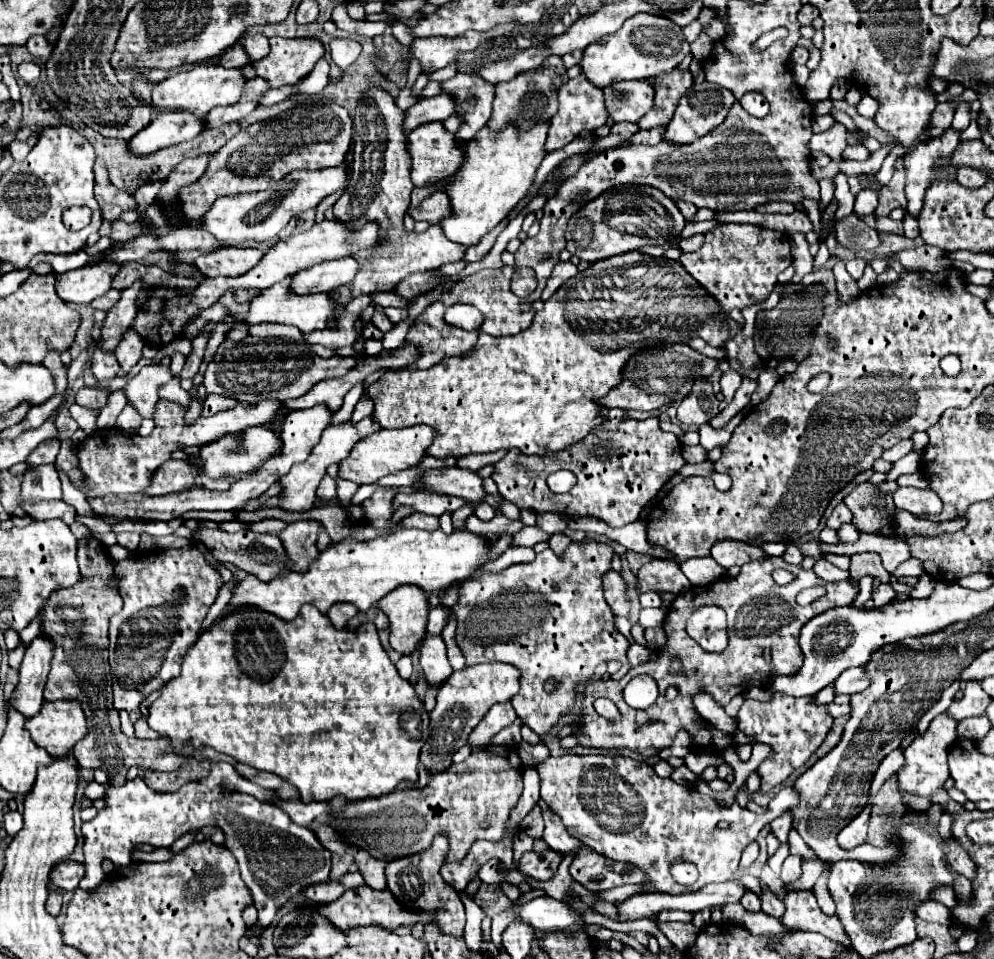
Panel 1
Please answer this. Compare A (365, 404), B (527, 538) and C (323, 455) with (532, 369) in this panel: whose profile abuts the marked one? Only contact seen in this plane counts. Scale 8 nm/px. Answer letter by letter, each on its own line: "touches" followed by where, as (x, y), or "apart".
A: touches (372, 402)
B: apart
C: touches (375, 422)

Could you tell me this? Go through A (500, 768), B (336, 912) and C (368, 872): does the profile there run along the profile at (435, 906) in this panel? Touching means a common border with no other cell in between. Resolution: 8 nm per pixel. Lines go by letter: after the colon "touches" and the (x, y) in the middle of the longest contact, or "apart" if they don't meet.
A: touches (426, 849)
B: touches (409, 906)
C: touches (385, 875)

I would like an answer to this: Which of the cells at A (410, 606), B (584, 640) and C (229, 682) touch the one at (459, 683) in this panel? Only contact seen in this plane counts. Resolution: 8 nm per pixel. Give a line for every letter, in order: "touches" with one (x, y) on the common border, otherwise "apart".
A: apart
B: touches (503, 662)
C: touches (426, 738)

